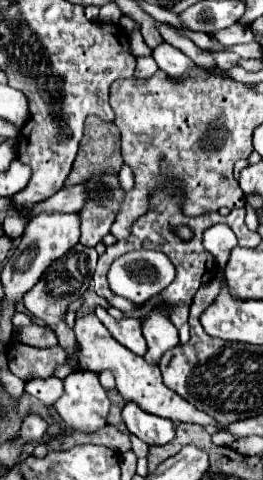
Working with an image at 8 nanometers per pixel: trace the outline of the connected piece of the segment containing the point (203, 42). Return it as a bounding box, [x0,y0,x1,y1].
[174,28,224,50]

